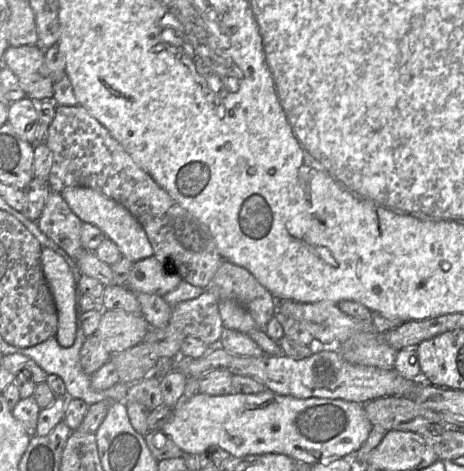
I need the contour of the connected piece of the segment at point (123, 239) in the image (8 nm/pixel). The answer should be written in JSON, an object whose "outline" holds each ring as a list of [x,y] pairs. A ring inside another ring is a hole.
{"outline":[[[70,186],[60,194],[79,219],[97,226],[118,246],[124,258],[134,263],[154,255],[144,228],[122,204],[88,187]]]}

